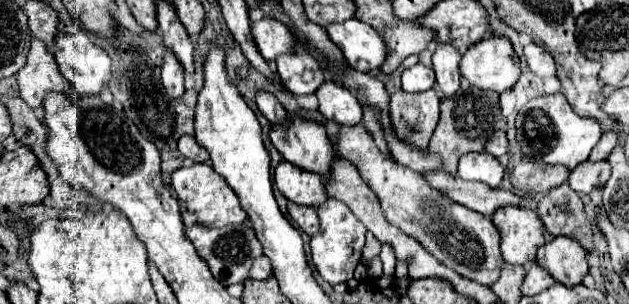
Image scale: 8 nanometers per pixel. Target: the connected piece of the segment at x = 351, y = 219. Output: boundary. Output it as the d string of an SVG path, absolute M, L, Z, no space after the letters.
M328 198L316 210L318 210L318 218L320 218L320 230L310 240L312 262L314 262L316 270L318 270L318 274L328 284L334 286L334 284L340 284L340 282L348 282L354 276L354 268L362 260L362 246L364 246L366 228L350 212L350 208L344 202L338 202L336 198Z

